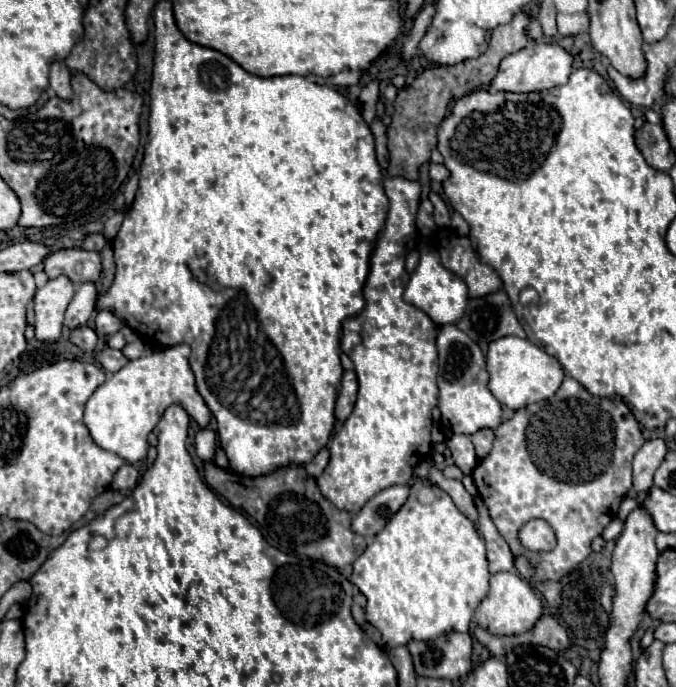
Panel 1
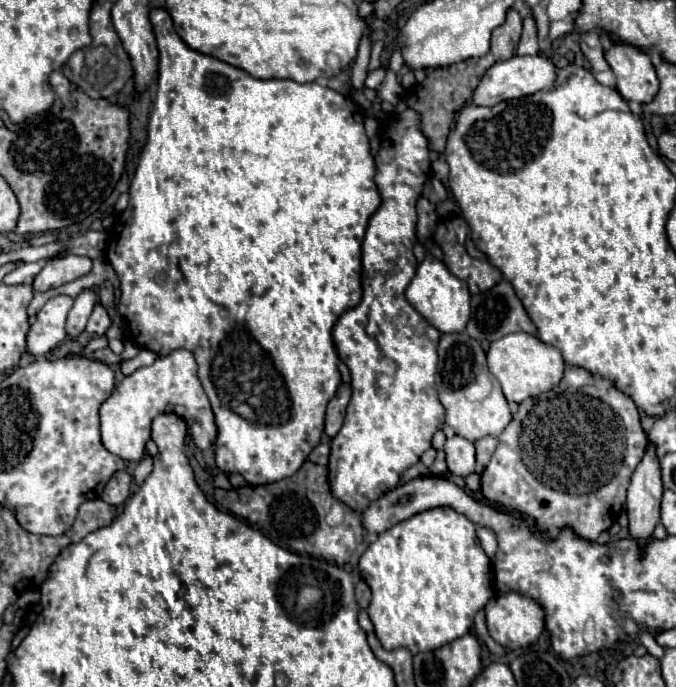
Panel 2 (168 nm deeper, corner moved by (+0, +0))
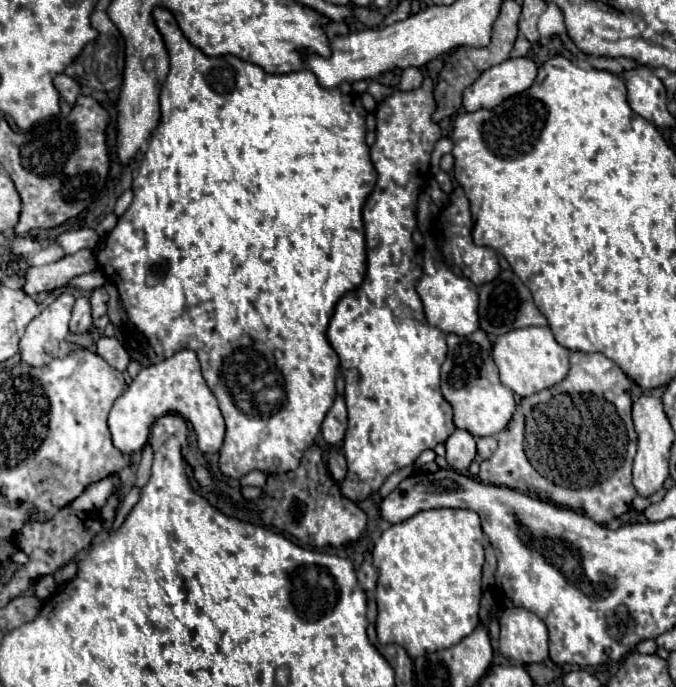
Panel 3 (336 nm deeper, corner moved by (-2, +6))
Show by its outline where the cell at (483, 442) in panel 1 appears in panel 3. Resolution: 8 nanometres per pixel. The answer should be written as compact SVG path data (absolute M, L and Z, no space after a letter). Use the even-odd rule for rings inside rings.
M487 436L487 438L477 438L477 462L483 462L487 460L497 448L497 440L493 436Z

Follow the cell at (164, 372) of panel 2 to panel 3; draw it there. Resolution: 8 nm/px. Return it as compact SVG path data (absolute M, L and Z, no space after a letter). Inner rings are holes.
M181 350L175 356L161 360L155 366L143 368L131 386L115 400L113 410L109 414L109 430L113 434L113 444L123 452L131 454L141 450L147 444L147 436L155 418L165 414L181 414L185 420L191 422L197 445L205 454L215 454L223 446L225 436L225 422L217 404L217 398L209 390L207 382L201 376L199 360L193 350Z

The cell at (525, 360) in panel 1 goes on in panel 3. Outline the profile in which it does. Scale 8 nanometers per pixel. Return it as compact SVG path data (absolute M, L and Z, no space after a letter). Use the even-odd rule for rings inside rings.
M517 328L517 332L507 332L505 336L499 336L493 344L493 360L499 368L501 382L519 396L531 396L545 388L551 388L553 384L565 380L565 376L569 374L569 350L557 344L549 328Z

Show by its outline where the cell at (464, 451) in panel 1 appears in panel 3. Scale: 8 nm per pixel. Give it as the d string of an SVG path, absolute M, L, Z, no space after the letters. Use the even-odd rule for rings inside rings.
M455 430L445 442L447 464L457 472L467 472L475 458L475 438L467 430Z

